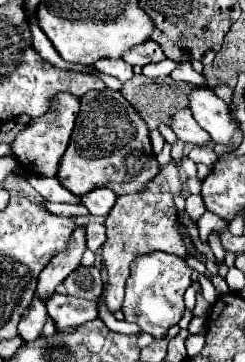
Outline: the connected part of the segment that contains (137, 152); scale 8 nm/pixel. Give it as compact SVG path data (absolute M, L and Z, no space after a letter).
M90 90L80 98L80 114L72 142L62 156L58 180L72 194L84 196L94 188L110 188L114 194L138 194L158 174L160 166L152 152L146 122L116 90Z

